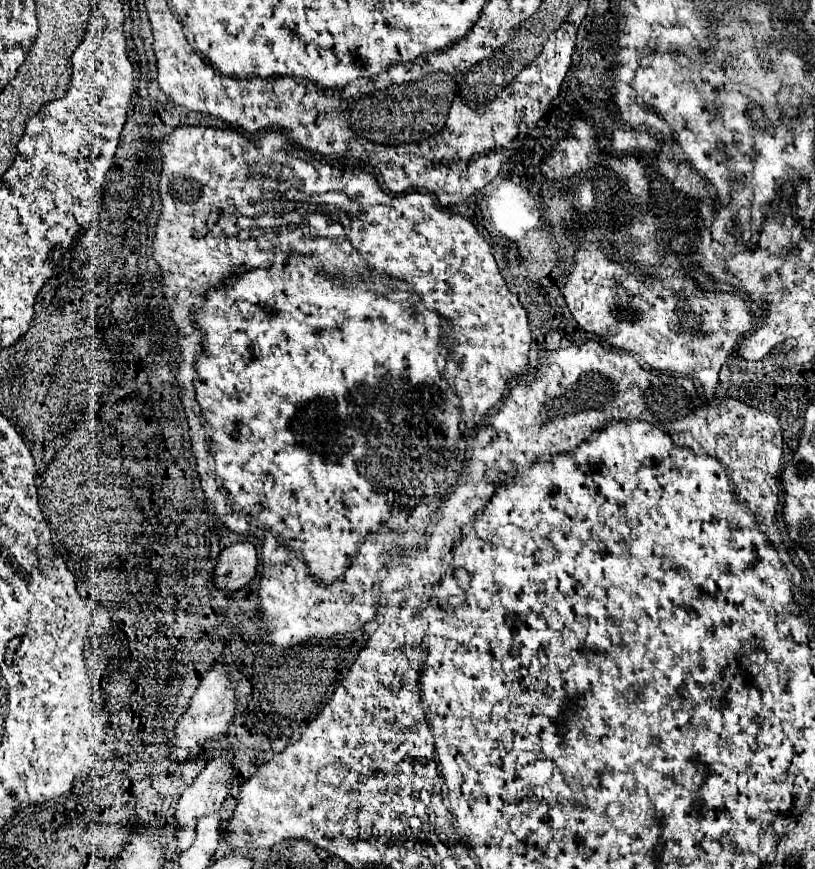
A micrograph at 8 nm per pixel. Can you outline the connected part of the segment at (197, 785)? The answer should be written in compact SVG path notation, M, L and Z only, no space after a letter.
M215 750L213 752L213 758L211 762L205 766L205 770L195 778L193 786L189 786L183 796L179 798L177 802L177 810L175 810L175 820L177 820L177 830L179 830L179 844L177 848L179 850L187 850L195 838L195 828L197 828L197 820L201 816L207 816L209 812L215 812L223 806L225 798L229 796L229 790L231 790L231 774L233 774L233 764L231 764L231 758L229 754L235 754L233 750Z

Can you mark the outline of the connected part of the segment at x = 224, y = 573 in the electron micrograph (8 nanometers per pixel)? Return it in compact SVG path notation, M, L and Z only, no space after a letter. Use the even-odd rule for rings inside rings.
M249 540L233 542L219 554L215 568L215 584L223 590L241 590L255 578L257 550Z

